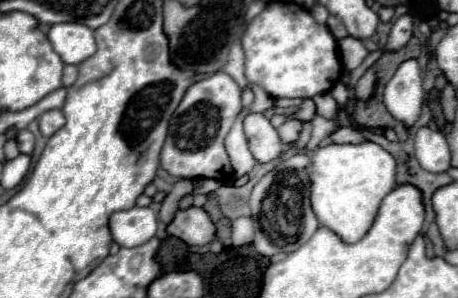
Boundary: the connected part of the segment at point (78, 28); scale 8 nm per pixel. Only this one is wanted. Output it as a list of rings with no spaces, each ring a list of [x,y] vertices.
[[[58,23],[48,31],[54,51],[68,65],[78,65],[96,51],[94,31],[82,23]]]

